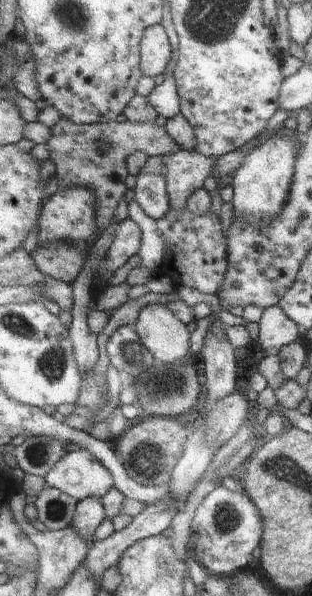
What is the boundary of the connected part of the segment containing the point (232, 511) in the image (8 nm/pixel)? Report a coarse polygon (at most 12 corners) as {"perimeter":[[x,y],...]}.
{"perimeter":[[216,486],[187,554],[230,577],[260,561],[264,523],[245,493]]}

